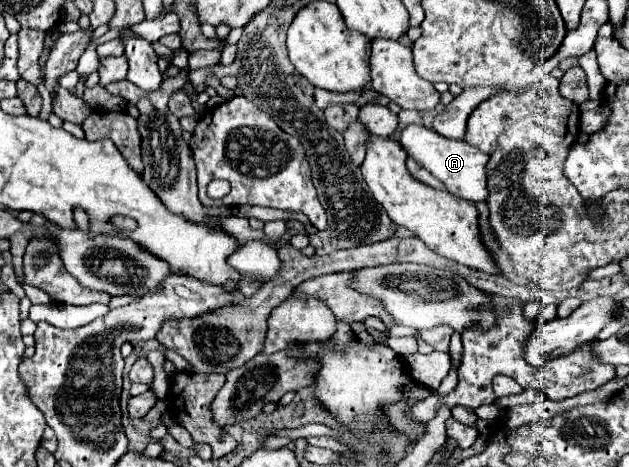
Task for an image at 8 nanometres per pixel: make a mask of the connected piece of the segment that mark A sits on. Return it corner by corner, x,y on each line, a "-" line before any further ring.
407,126
401,132
401,146
405,148
405,152
409,156
413,156
419,164
423,164
435,178
439,178
445,188
463,200
469,202
485,202
489,196
487,190
487,172
485,172
485,164
489,160
487,154
483,154
481,150
477,150
475,146
469,146
463,140
447,140
443,136
439,136
437,132
425,128
425,126

